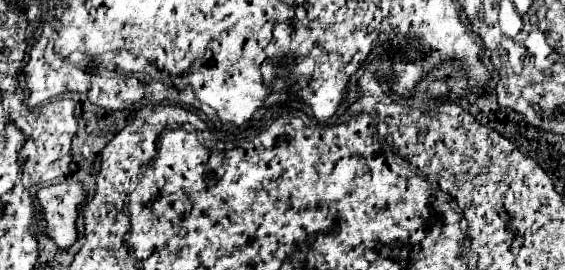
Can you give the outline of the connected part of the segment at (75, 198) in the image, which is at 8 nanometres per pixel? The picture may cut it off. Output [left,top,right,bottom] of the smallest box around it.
[36,182,86,248]

